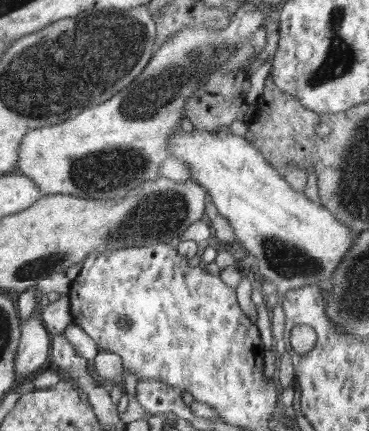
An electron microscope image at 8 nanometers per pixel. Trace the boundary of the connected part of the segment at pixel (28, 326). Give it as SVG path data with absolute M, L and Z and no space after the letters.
M38 318L21 321L21 342L16 352L16 376L18 381L26 381L26 376L38 372L50 354L52 335Z

